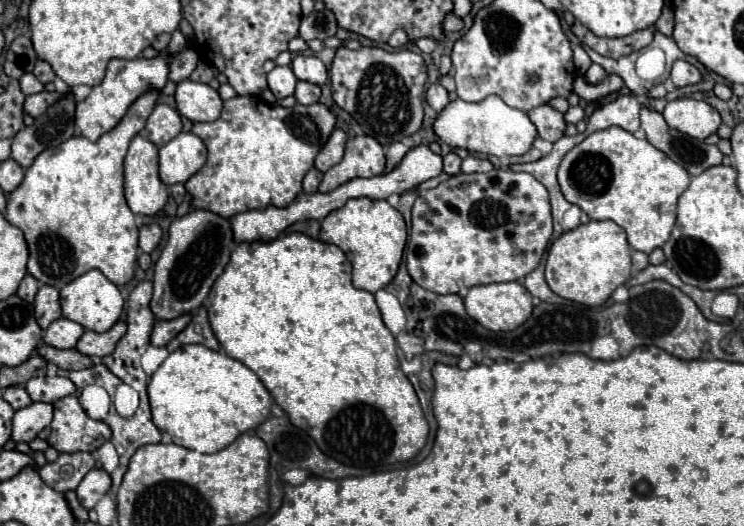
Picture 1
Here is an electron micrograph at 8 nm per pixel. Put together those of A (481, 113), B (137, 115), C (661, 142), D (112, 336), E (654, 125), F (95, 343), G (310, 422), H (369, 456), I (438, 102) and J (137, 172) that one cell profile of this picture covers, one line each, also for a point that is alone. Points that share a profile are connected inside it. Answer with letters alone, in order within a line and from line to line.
A
B
C E
D F
G H
I
J

